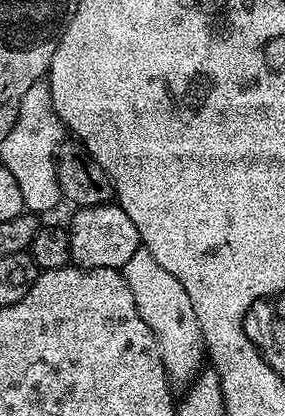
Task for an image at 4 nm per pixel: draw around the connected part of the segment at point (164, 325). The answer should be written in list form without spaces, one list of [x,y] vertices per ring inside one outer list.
[[[141,246],[136,254],[132,254],[129,264],[121,268],[121,272],[128,276],[126,285],[128,290],[132,290],[132,298],[136,298],[136,310],[140,310],[140,318],[148,322],[158,340],[167,376],[171,381],[178,383],[179,380],[182,386],[189,385],[203,367],[204,349],[196,314],[192,310],[192,302],[188,302],[188,294],[184,294],[184,286],[180,286],[176,278],[172,278],[168,270],[156,262],[156,258],[152,258],[150,251]]]

